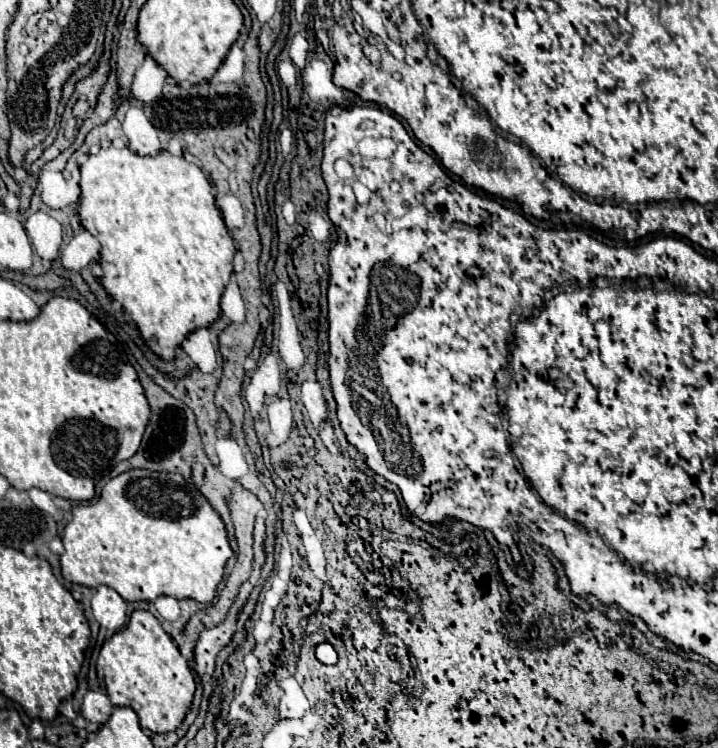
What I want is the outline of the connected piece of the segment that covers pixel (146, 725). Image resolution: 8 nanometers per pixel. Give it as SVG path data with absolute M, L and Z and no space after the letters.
M134 610L128 626L104 642L98 662L96 662L96 670L98 670L98 678L102 680L102 686L106 694L110 696L112 704L132 708L140 718L142 730L148 730L148 732L174 732L182 724L192 704L194 690L196 690L194 676L188 668L188 662L184 660L184 656L180 654L172 638L162 630L156 616L146 610Z

